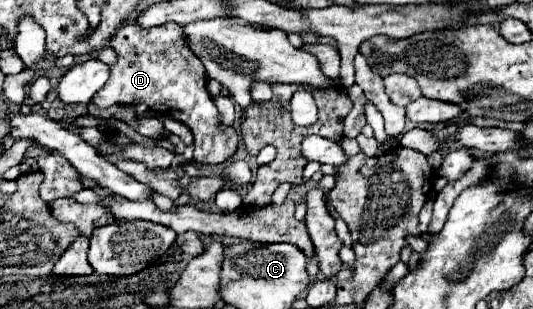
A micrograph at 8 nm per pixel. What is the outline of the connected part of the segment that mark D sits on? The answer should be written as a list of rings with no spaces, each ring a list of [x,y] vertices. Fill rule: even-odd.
[[[128,23],[118,29],[108,43],[116,51],[118,61],[110,67],[110,79],[94,95],[92,103],[98,107],[146,103],[156,113],[164,117],[168,115],[190,127],[194,135],[196,163],[224,163],[232,159],[238,149],[238,133],[236,129],[220,129],[220,113],[206,89],[208,77],[204,65],[196,59],[196,55],[192,55],[192,51],[188,51],[180,31],[182,27],[176,23],[166,23],[148,31],[136,27],[136,23]]]

